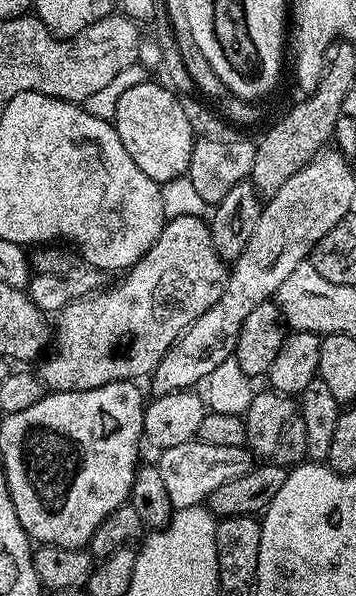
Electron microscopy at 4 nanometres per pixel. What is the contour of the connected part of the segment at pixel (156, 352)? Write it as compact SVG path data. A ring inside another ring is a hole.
M186 216L169 220L156 242L122 277L114 288L111 286L65 304L62 320L56 323L56 342L52 347L54 356L40 370L43 388L51 392L87 391L109 383L138 381L141 375L149 376L167 349L174 346L178 336L208 308L216 305L226 288L228 267L212 245L209 222L200 216Z

